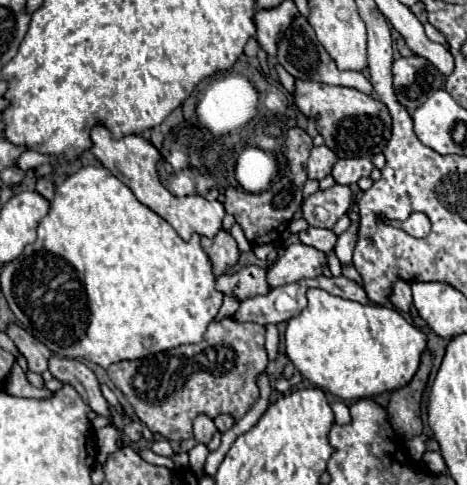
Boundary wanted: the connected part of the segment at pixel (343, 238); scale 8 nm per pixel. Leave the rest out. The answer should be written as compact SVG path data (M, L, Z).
M349 212L349 220L351 226L337 238L335 244L335 252L339 256L339 260L343 264L351 264L351 256L353 256L353 248L357 244L357 230L359 230L359 214L357 212Z

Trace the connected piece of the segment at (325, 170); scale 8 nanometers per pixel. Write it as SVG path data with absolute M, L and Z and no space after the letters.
M319 146L311 150L309 156L309 164L307 164L307 172L311 180L321 180L331 172L331 166L335 164L337 156L327 148L327 146Z

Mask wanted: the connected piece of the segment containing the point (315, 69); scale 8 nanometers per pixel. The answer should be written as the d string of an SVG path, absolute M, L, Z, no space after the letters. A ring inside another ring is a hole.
M297 14L293 18L293 22L285 30L283 38L279 40L277 62L295 78L307 78L307 80L315 80L315 82L323 82L323 84L333 84L333 86L349 86L349 88L355 88L355 90L365 92L365 94L373 92L371 82L361 72L341 72L341 70L337 70L331 56L325 52L325 48L315 38L315 32L313 32L311 24L301 14Z

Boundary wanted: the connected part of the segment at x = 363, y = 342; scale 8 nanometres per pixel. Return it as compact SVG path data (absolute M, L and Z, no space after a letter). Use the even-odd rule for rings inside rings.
M309 288L307 300L307 308L287 322L285 354L313 386L343 400L361 400L401 388L413 378L427 340L397 310L359 304L319 288Z

